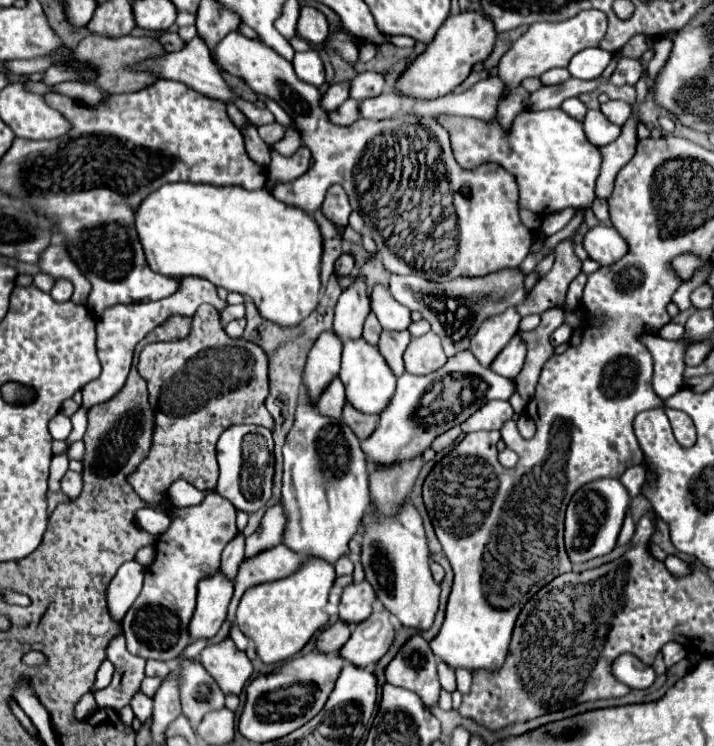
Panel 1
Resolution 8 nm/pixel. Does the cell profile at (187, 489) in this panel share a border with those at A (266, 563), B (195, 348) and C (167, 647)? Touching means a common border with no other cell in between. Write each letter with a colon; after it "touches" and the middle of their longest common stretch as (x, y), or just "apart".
A: apart
B: touches (189, 483)
C: touches (197, 503)

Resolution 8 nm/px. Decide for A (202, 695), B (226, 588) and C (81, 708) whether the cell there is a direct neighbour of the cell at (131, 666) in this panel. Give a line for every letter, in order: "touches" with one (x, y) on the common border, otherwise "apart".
A: apart
B: apart
C: touches (95, 700)

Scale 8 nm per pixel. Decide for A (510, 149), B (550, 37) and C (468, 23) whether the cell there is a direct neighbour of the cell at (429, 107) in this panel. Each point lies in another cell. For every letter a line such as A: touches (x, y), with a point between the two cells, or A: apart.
A: touches (466, 116)
B: touches (501, 81)
C: touches (432, 98)

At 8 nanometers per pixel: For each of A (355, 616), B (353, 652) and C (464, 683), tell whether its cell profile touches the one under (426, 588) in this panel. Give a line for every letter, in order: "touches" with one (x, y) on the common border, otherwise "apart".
A: touches (372, 587)
B: touches (392, 617)
C: apart

